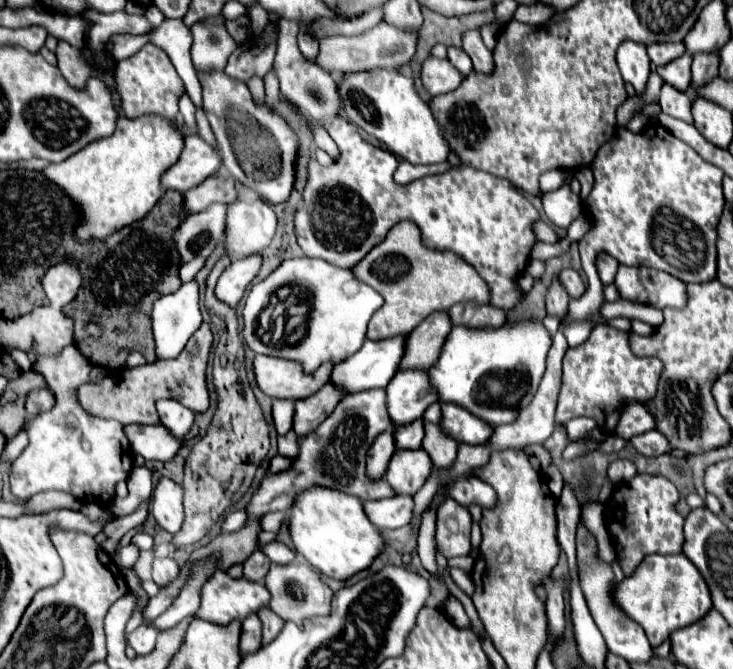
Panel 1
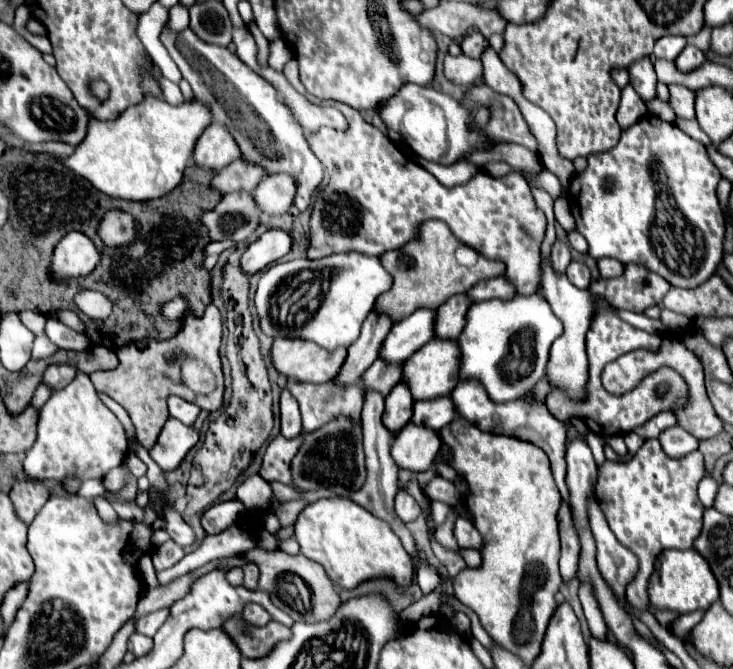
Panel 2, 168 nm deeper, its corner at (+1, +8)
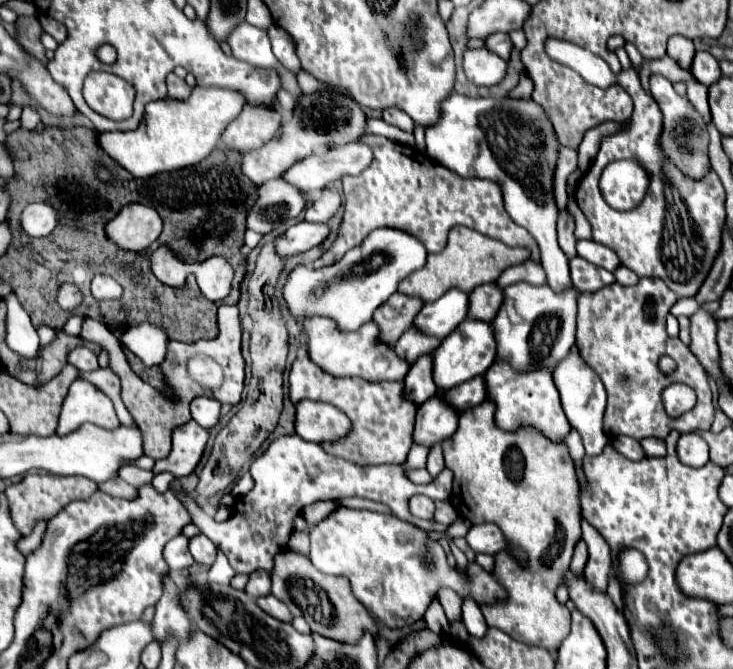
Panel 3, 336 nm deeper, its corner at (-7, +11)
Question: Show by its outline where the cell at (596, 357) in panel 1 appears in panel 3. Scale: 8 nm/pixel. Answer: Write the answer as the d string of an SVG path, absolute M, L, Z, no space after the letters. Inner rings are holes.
M640 277L640 281L632 287L612 283L604 289L598 289L596 293L580 293L576 343L580 355L600 375L606 387L608 407L604 413L604 431L608 435L664 439L672 429L682 433L710 429L714 405L706 371L692 351L680 339L668 337L664 329L666 315L670 313L670 307L676 303L676 299L676 293L672 293L658 277ZM662 355L668 355L676 361L674 375L664 375L660 371L658 359ZM674 381L686 383L696 391L698 409L692 409L680 417L666 415L660 393Z

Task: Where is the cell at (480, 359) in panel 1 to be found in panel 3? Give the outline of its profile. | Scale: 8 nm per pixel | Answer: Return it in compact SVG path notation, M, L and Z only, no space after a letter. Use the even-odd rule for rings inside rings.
M514 283L504 289L504 301L500 305L500 313L492 319L492 329L496 333L496 361L506 361L518 373L528 373L532 369L554 369L570 351L572 343L576 341L576 289L568 289L562 293L554 293L548 285L528 285L528 283Z

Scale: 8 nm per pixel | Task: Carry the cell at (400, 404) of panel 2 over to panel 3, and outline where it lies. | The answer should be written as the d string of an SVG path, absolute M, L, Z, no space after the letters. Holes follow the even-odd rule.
M422 355L420 361L416 361L404 377L402 397L416 405L422 405L424 401L428 401L428 397L434 395L436 395L436 385L432 381L432 357Z

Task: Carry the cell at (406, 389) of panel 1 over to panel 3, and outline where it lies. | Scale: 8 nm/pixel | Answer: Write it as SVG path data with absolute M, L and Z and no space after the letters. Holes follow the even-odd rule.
M464 319L442 343L432 351L434 361L434 383L438 389L452 389L464 381L470 381L476 375L482 375L492 363L496 355L496 341L492 335L492 327L484 321Z

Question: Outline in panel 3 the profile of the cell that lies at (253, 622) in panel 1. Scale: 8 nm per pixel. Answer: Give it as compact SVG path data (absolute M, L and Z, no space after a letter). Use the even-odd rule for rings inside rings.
M274 595L260 597L260 599L256 599L256 603L260 605L260 609L264 609L268 615L272 615L278 621L286 621L286 623L292 621L292 615L290 615L288 607L282 601L278 601Z

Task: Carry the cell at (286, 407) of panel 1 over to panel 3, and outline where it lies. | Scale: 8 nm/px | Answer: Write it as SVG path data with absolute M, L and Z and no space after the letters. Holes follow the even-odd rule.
M298 401L296 403L296 433L306 441L334 441L346 435L350 429L350 419L338 411L334 405L318 401Z

